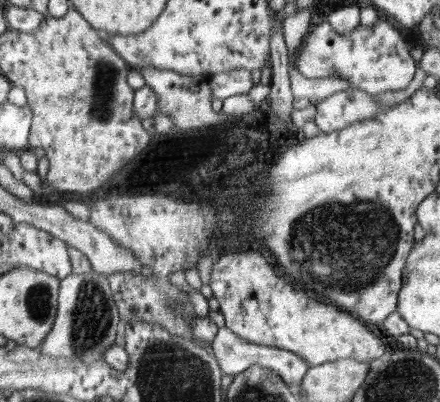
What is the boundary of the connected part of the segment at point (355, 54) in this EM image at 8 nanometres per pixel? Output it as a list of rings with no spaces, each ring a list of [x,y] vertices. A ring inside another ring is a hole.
[[[328,20],[310,28],[308,35],[302,41],[298,58],[294,61],[296,73],[305,78],[321,79],[326,77],[344,77],[350,81],[351,88],[360,89],[368,94],[378,94],[386,91],[402,90],[408,87],[416,74],[417,62],[412,58],[407,48],[407,40],[387,20],[378,20],[374,26],[354,28],[350,34],[338,34]]]

